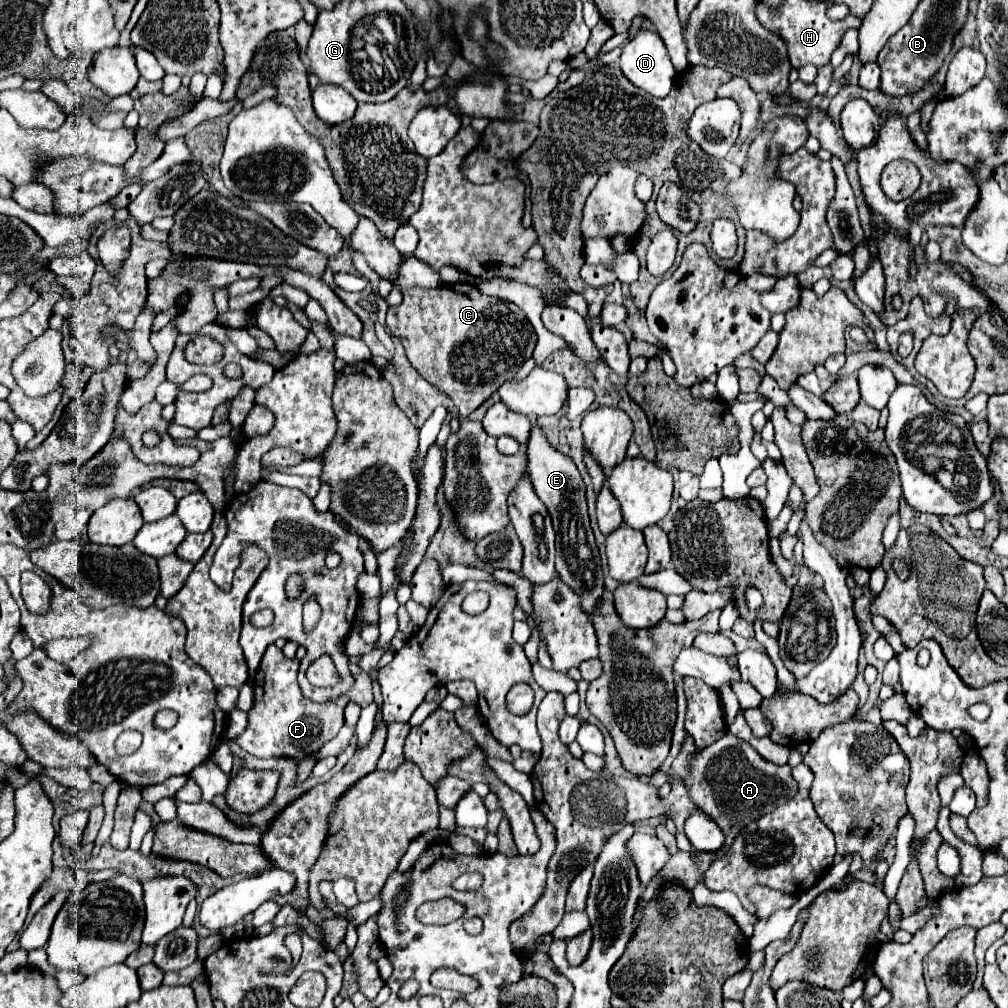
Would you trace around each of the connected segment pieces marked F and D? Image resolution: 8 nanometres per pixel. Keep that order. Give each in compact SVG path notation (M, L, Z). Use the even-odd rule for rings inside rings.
M277 645L267 647L261 659L261 667L255 675L255 709L249 711L251 723L243 735L233 739L243 751L255 757L301 759L303 755L319 751L339 733L339 729L345 725L343 711L349 703L357 703L359 707L367 707L369 703L373 703L371 677L365 672L352 674L357 679L357 685L347 695L341 695L337 701L319 705L303 697L297 683L297 669L299 659L287 659Z
M641 29L621 53L621 71L653 97L669 95L675 79L675 67L659 33Z

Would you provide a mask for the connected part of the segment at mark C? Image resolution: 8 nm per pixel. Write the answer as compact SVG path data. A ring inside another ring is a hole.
M467 283L439 285L431 289L405 289L403 303L389 307L387 329L403 343L411 365L431 383L445 391L459 409L459 417L465 419L479 403L491 397L501 383L513 379L521 365L533 355L537 335L533 325L527 321L523 309L511 301L489 297L477 287Z

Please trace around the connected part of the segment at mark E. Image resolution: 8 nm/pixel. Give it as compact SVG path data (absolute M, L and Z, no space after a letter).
M533 423L531 435L527 441L527 473L529 481L537 493L537 497L545 503L553 527L557 533L557 557L555 557L555 569L561 575L561 579L581 597L581 605L587 613L593 611L595 603L603 595L603 573L601 573L601 561L599 551L595 545L595 537L589 525L587 515L587 501L585 501L585 483L583 477L575 465L575 461L569 455L563 455L557 451L549 439L543 435L543 427L539 423Z

